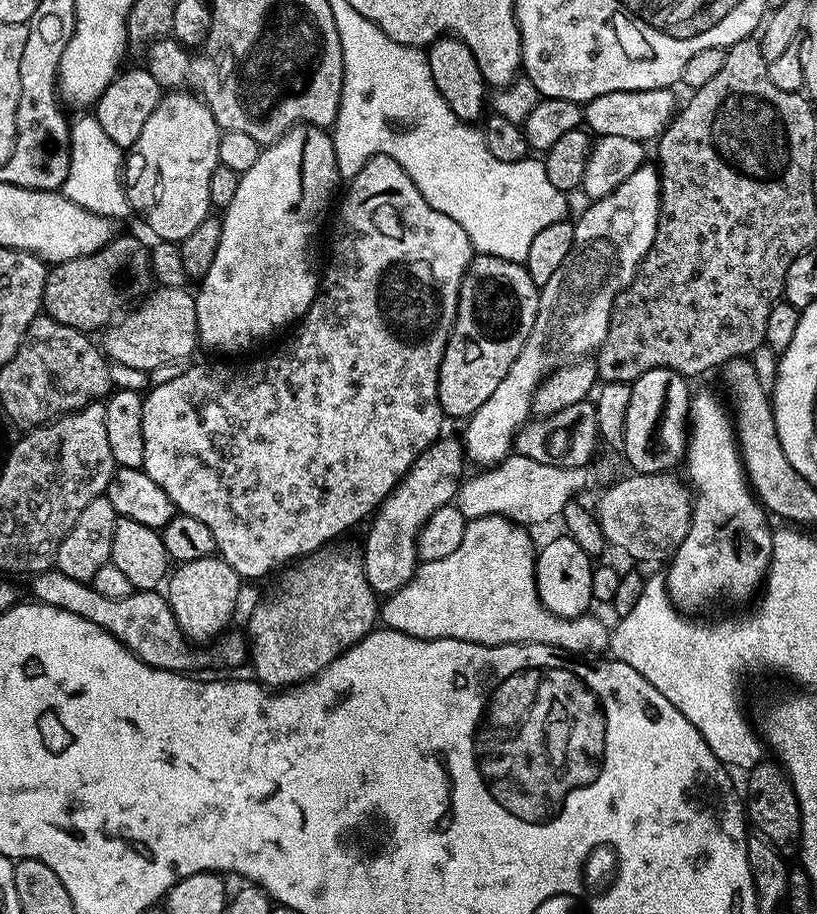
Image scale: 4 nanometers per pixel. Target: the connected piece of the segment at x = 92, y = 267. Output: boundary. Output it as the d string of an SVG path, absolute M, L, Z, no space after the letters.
M117 234L94 254L51 265L42 308L62 326L74 326L79 332L92 334L95 328L107 329L129 305L153 288L152 257L146 244L144 248L138 237Z

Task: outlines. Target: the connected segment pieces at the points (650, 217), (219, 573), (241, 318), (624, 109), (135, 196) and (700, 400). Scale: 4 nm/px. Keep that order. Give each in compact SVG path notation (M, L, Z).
M651 166L634 170L634 174L630 174L630 178L626 178L626 182L622 182L622 186L614 189L609 196L591 201L587 206L589 208L581 214L580 221L575 221L570 254L566 254L562 266L550 274L550 282L540 288L538 314L534 318L534 330L530 330L530 338L526 338L526 346L522 346L518 358L514 358L514 366L510 366L506 378L498 382L494 394L490 394L490 398L478 406L473 416L467 417L465 424L468 425L462 435L464 451L467 459L480 464L476 466L481 469L501 464L513 451L516 432L533 415L533 400L540 384L558 369L591 357L604 344L614 302L625 288L632 285L632 279L636 277L636 271L656 237L660 217L660 173Z
M218 554L194 558L185 564L176 564L171 569L166 580L166 595L176 625L185 640L202 646L215 640L231 625L228 623L240 600L240 584L242 585L242 577L236 573L234 566L230 566L230 562Z
M295 124L293 128L282 138L278 138L273 144L267 145L261 151L258 162L250 166L250 170L242 173L238 182L238 191L234 194L234 202L230 202L228 207L222 212L222 242L218 242L218 254L214 254L214 263L210 270L206 270L204 279L199 281L200 293L195 293L196 302L196 335L199 343L208 348L213 348L216 352L236 352L239 348L248 348L251 344L256 344L259 340L267 338L271 332L276 332L279 328L284 328L287 324L295 325L300 317L305 316L308 308L316 301L318 295L318 272L312 269L312 260L308 257L308 251L312 248L312 243L316 240L316 235L320 232L320 223L324 220L324 215L328 212L328 207L332 204L332 195L336 192L336 184L341 183L338 162L334 154L334 142L331 135L325 129L313 124Z
M672 88L654 90L618 90L614 94L602 94L588 101L582 108L582 120L589 133L597 137L613 136L641 142L655 141L677 115L675 91Z
M168 90L161 95L158 106L154 106L154 114L150 114L146 126L142 126L138 142L127 149L122 164L122 183L128 207L144 219L145 226L156 238L173 242L184 240L186 234L191 234L210 214L210 174L214 174L220 165L218 142L221 131L214 114L210 114L208 107L195 92Z
M697 391L693 395L687 464L686 480L694 489L692 521L682 546L667 565L666 583L672 603L685 613L696 614L700 604L723 596L744 600L757 595L772 561L774 528L768 525L769 513L756 499L744 472L733 417L712 392Z

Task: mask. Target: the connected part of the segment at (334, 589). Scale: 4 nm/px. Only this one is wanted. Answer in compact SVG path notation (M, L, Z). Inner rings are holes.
M332 550L295 561L283 573L280 592L266 597L248 616L250 668L256 671L259 683L273 690L291 688L317 676L377 627L378 597L366 582L363 563L328 551Z

